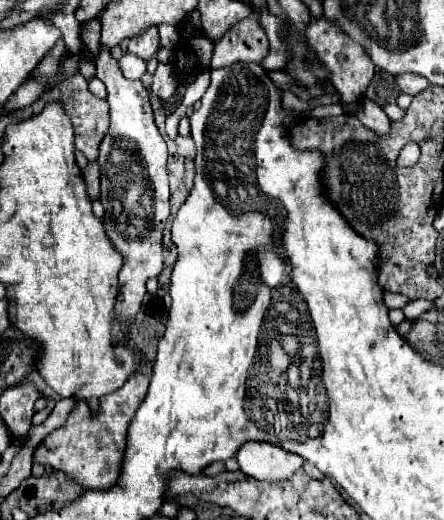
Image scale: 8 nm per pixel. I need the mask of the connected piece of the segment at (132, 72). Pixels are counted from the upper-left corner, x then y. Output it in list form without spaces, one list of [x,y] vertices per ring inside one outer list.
[[[124,54],[120,60],[118,60],[118,66],[122,70],[122,76],[128,78],[128,80],[138,80],[144,76],[146,72],[146,62],[142,62],[140,58],[136,56],[130,56],[130,54]]]

